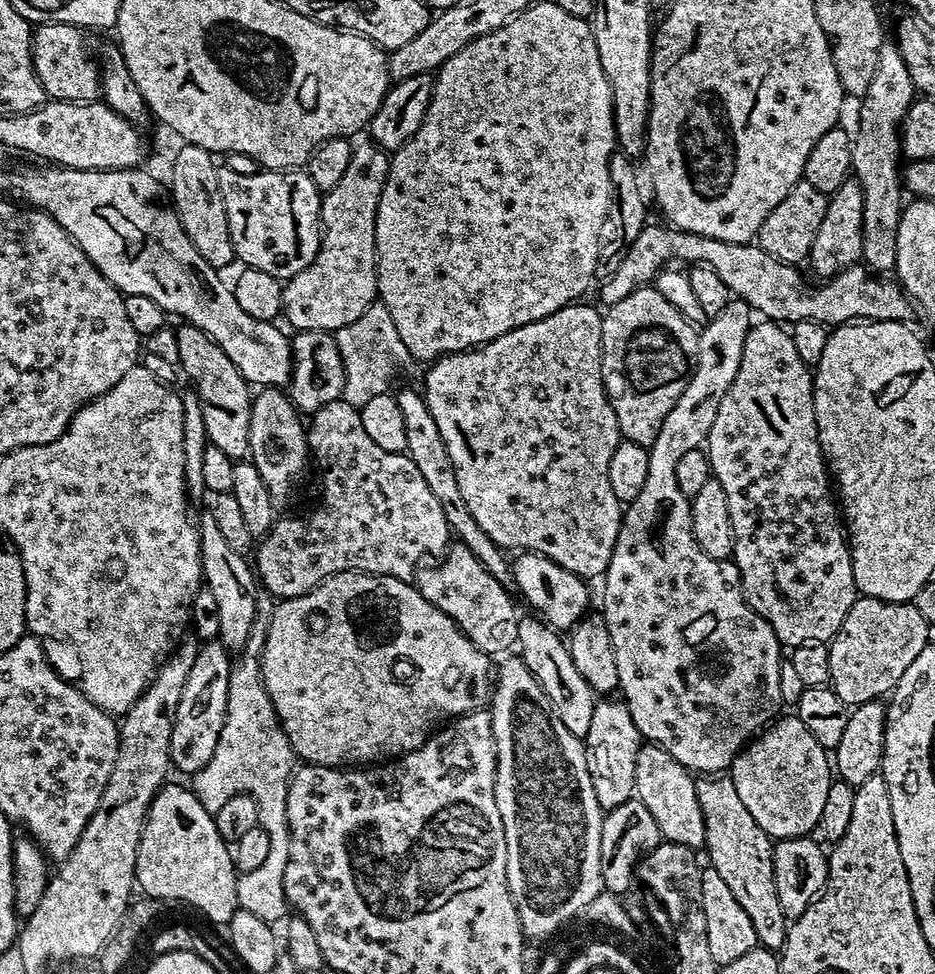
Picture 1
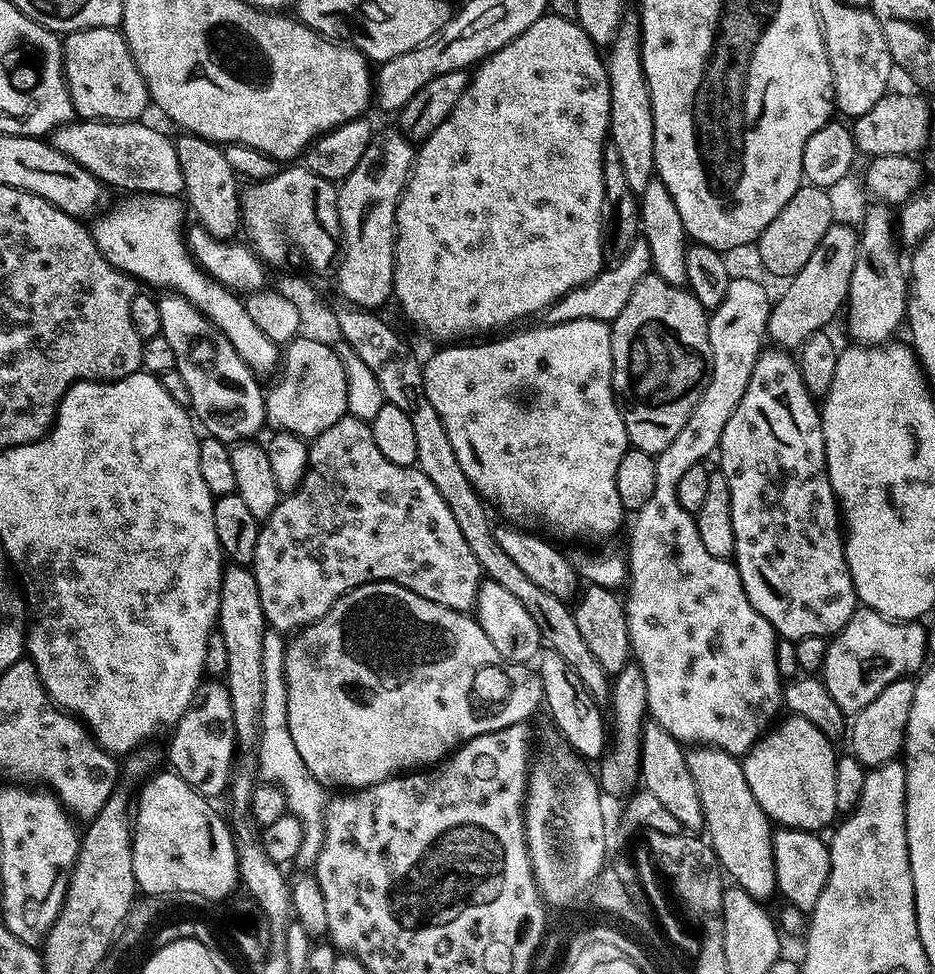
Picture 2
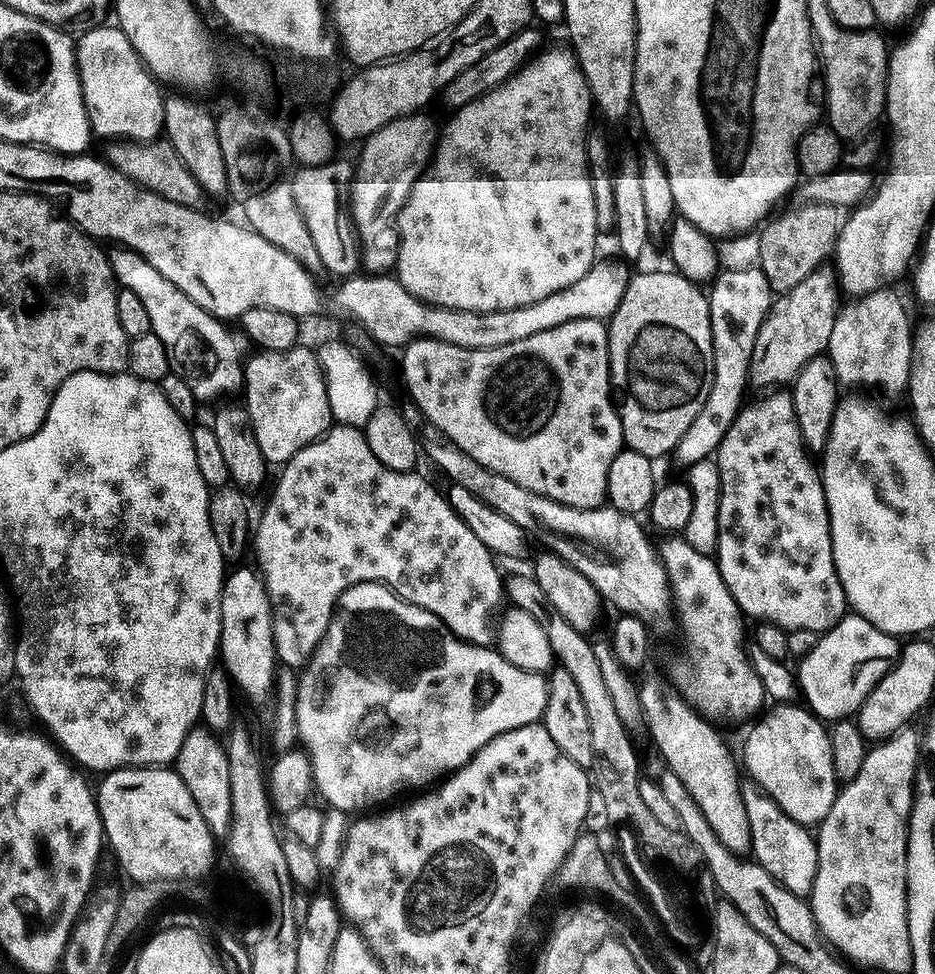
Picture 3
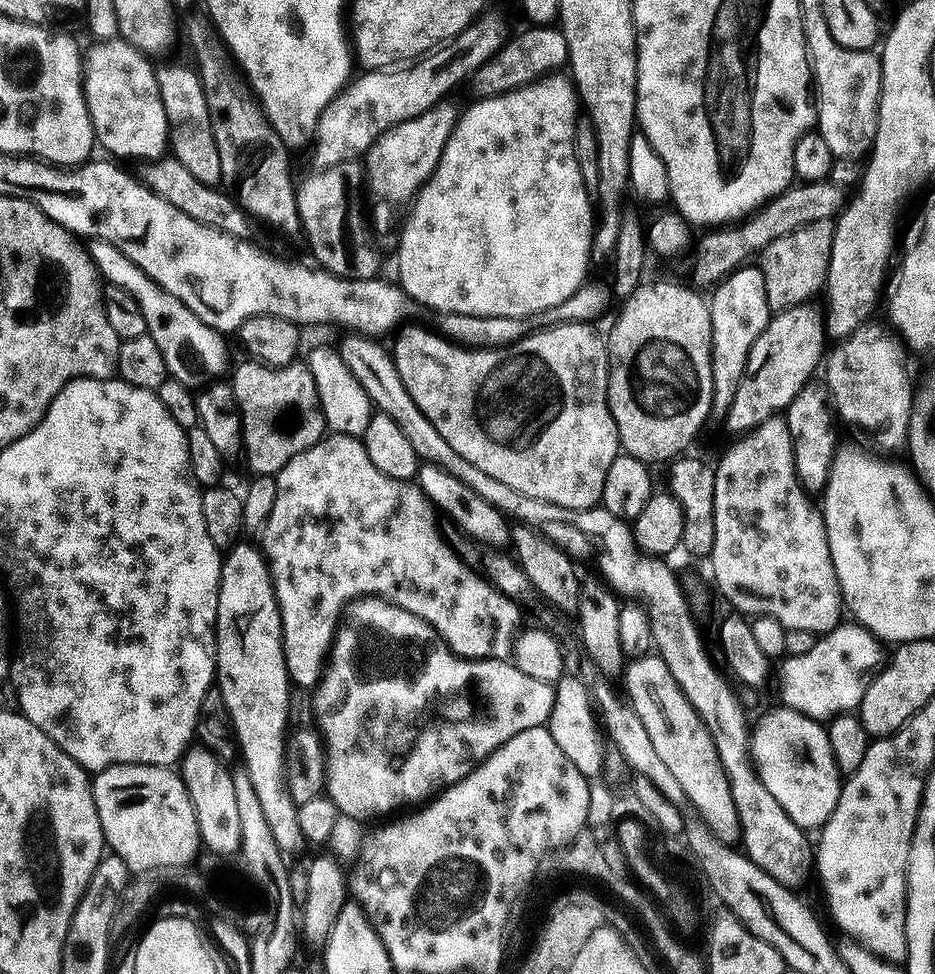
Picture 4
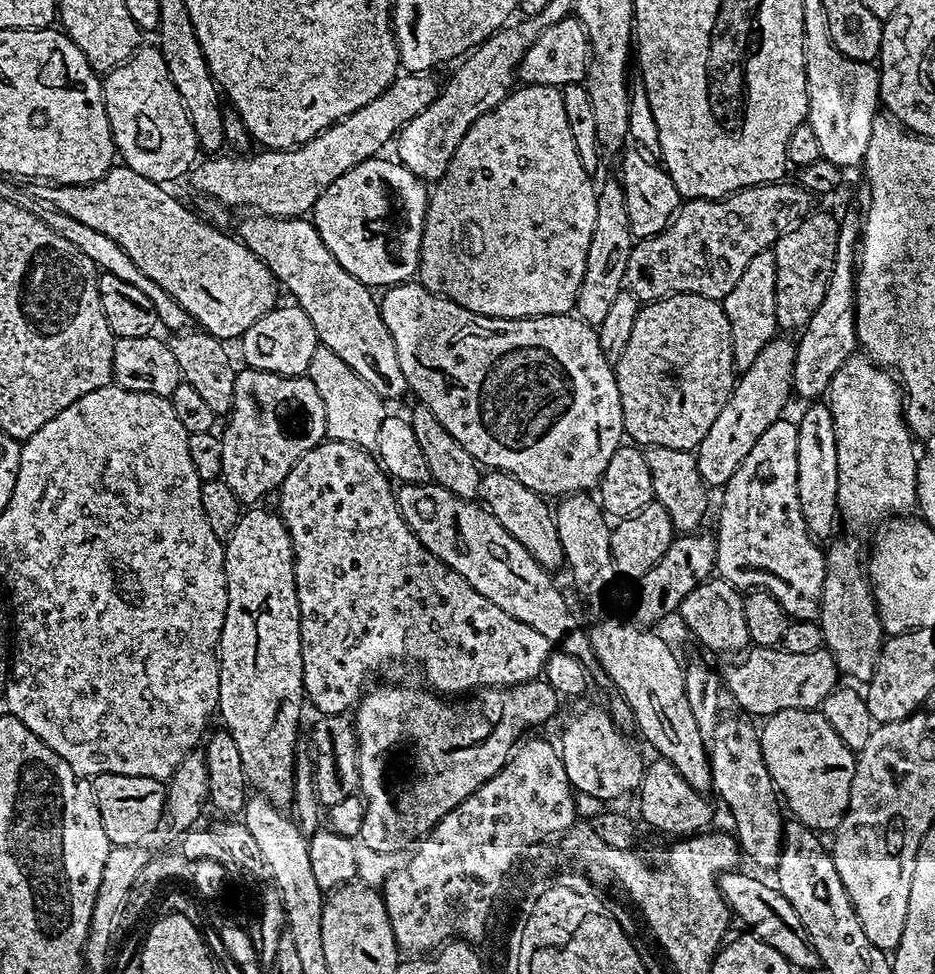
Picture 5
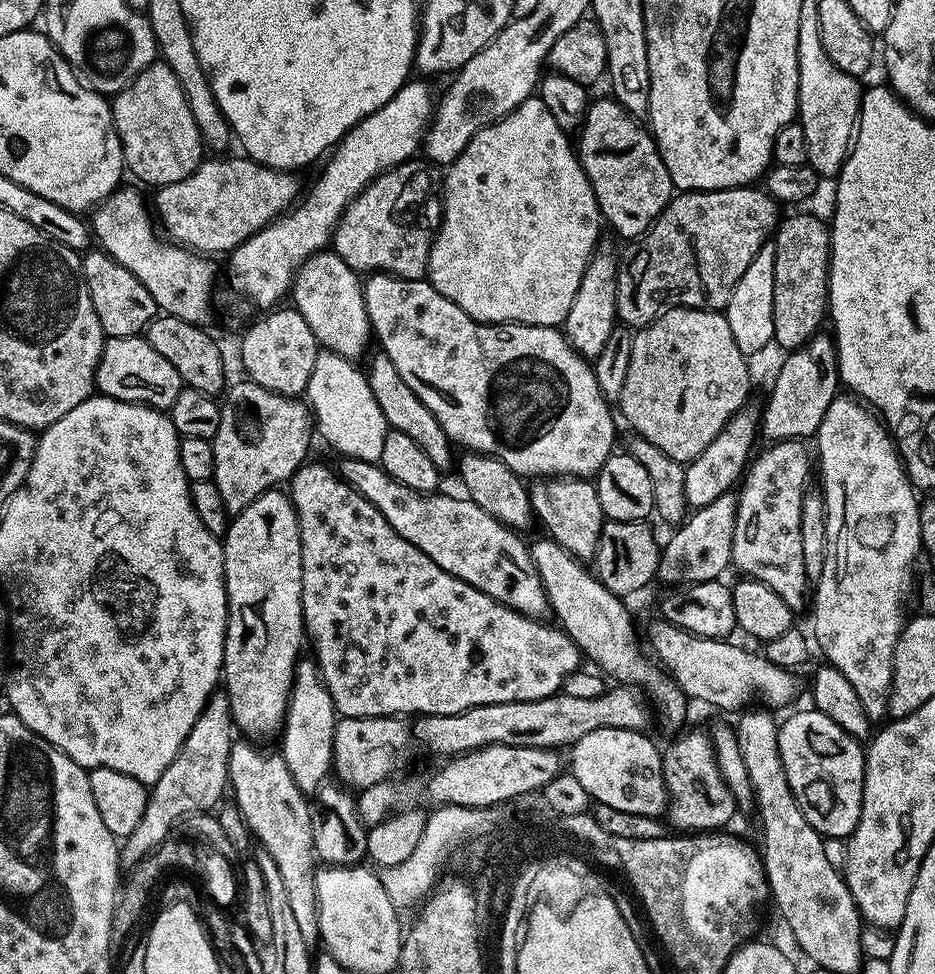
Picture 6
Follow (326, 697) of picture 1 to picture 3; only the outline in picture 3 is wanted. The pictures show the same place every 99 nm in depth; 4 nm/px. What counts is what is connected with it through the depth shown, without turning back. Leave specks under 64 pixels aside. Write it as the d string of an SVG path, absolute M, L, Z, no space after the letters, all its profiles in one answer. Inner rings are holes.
M366 582L350 586L340 595L326 634L320 639L319 646L313 650L308 663L299 673L296 685L295 735L300 744L304 743L301 744L303 751L307 752L308 761L312 763L315 791L324 795L328 806L337 808L345 814L360 814L365 810L375 809L380 806L375 804L380 804L383 800L406 791L407 788L423 789L425 786L435 785L441 778L457 772L463 764L470 762L474 753L482 750L482 746L486 746L486 742L490 742L498 734L506 734L523 724L537 723L543 717L547 705L548 686L541 673L523 672L518 666L511 664L495 647L472 644L461 639L448 628L447 624L434 614L430 614L430 610L422 610L422 606L414 606L384 584Z

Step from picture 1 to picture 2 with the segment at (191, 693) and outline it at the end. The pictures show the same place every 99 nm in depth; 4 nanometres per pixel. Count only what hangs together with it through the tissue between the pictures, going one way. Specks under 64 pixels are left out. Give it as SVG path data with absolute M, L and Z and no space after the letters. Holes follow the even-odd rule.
M216 678L201 683L200 687L196 689L196 697L192 700L192 707L186 710L186 714L182 714L182 718L171 729L170 735L172 735L172 741L168 744L166 760L172 763L169 764L171 771L177 772L199 796L223 797L230 787L234 757L238 752L236 731L234 730L234 710L230 706L227 683Z

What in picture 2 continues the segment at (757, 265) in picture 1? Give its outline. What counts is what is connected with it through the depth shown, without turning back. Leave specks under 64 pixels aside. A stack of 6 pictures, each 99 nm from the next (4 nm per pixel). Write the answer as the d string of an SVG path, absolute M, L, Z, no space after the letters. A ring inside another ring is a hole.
M638 238L629 246L621 260L605 267L593 280L570 290L565 296L558 298L551 306L544 309L542 313L543 323L561 324L575 320L611 322L616 320L618 314L622 314L622 306L626 306L628 296L634 290L634 286L638 286L638 282L643 276L649 275L651 267L650 246L643 238Z

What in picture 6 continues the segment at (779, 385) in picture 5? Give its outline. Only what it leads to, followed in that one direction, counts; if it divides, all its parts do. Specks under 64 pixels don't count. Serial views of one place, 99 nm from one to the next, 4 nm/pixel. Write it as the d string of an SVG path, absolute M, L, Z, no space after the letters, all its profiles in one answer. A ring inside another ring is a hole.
M745 406L732 416L730 422L718 434L717 438L706 446L698 458L691 460L685 467L684 477L686 500L691 509L701 508L729 492L743 477L752 458L750 454L755 440L758 440L760 414L752 406Z

